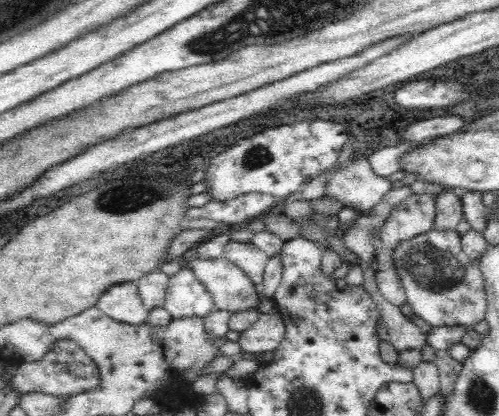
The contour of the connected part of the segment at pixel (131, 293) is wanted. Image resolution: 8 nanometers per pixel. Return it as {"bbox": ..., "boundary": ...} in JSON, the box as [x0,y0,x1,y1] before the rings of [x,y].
{"bbox":[96,282,148,325],"boundary":[[[122,282],[110,286],[102,294],[96,306],[119,322],[139,325],[148,320],[148,311],[139,297],[136,282]]]}

